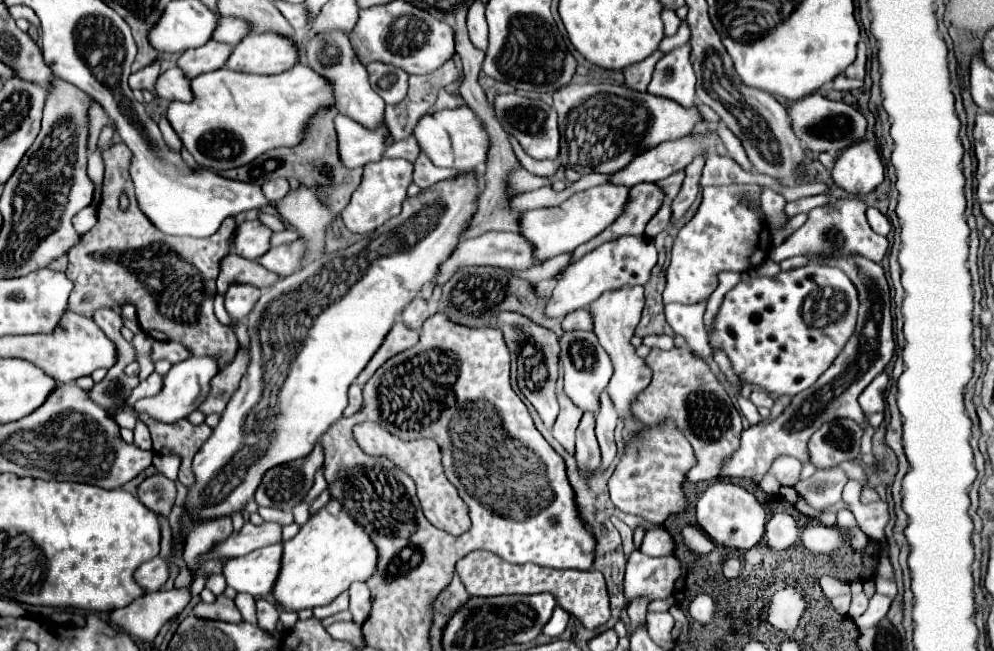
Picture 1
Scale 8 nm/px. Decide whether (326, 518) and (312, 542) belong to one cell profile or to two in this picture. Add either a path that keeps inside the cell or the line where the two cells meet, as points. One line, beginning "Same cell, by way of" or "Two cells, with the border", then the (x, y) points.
Same cell, by way of (325, 531)

